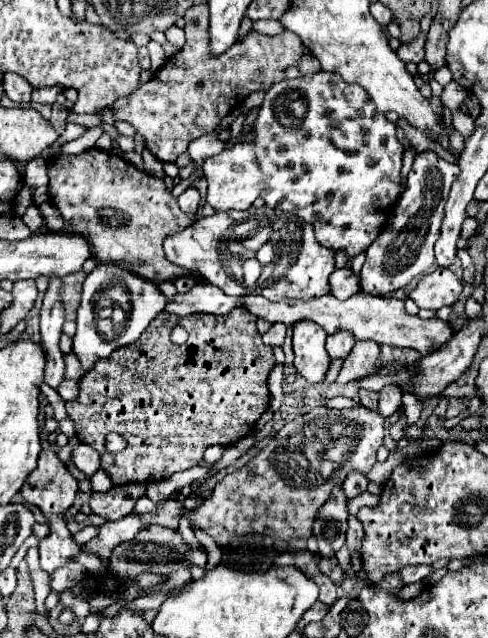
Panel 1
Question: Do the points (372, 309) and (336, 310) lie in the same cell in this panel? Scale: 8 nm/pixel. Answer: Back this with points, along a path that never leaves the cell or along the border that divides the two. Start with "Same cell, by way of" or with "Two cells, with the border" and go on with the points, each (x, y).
Same cell, by way of (354, 305)

